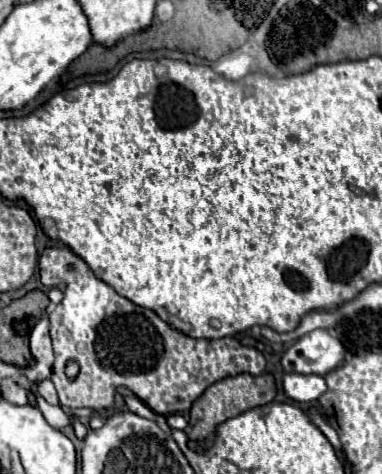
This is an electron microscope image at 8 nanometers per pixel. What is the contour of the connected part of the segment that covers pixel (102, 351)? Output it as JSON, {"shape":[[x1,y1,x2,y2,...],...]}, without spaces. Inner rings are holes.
{"shape":[[67,246,45,248,39,258,39,270,40,280,46,287,65,286,63,300,49,312,55,350,51,380,57,388,61,406,79,406,101,412,113,406,115,388,125,386,153,412,167,416,171,412,189,412,191,404,211,384,227,376,261,376,265,372,263,354,241,346,231,336,219,340,195,340,169,328,153,310,135,306,99,280,87,262],[69,360,79,364,79,374,71,380,65,376]]}

